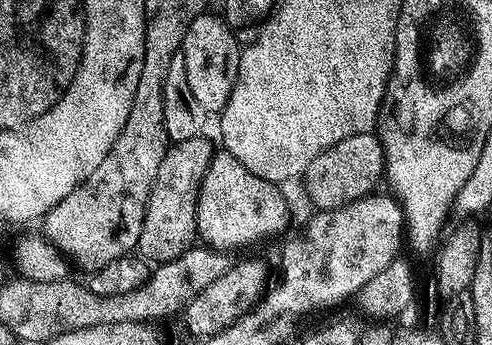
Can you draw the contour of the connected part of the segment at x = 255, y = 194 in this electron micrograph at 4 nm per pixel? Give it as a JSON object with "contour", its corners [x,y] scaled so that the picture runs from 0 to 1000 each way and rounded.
{"contour":[[[433,438],[419,504],[407,530],[407,571],[398,588],[398,681],[425,719],[474,725],[520,707],[541,684],[557,684],[585,649],[585,591],[549,522],[524,516],[520,499],[500,493],[476,446]]]}

